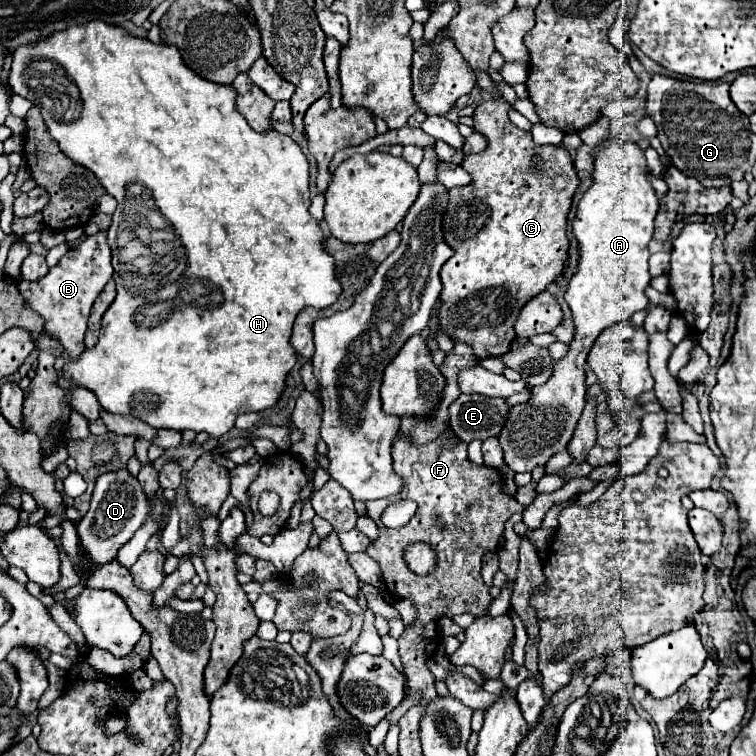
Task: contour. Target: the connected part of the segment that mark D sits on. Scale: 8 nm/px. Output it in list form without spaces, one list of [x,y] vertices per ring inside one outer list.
[[[116,471],[116,473],[104,473],[96,481],[96,489],[92,495],[92,505],[88,513],[76,523],[78,525],[78,539],[82,545],[82,551],[86,553],[86,559],[90,563],[88,569],[76,571],[80,577],[84,577],[86,571],[92,571],[96,567],[102,567],[116,559],[118,549],[132,539],[132,535],[138,531],[138,527],[146,521],[150,511],[146,493],[142,491],[142,485],[136,477],[132,477],[128,471]]]

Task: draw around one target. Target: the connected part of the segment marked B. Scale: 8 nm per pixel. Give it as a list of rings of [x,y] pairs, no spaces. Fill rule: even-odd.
[[[98,231],[92,237],[86,237],[80,245],[72,247],[58,265],[54,265],[46,277],[38,281],[20,281],[20,293],[26,303],[44,317],[46,333],[60,339],[68,357],[74,361],[78,353],[84,351],[84,333],[88,323],[88,313],[94,299],[102,293],[104,285],[110,281],[114,269],[110,263],[110,247],[106,241],[106,233]]]

